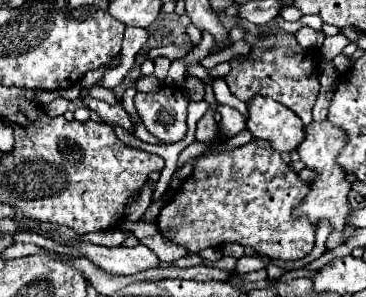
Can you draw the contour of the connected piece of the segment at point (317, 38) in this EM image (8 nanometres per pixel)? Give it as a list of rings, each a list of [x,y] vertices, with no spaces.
[[[303,27],[303,29],[299,29],[295,33],[295,39],[305,49],[319,49],[323,45],[323,41],[325,41],[325,33],[309,29],[309,27]]]

